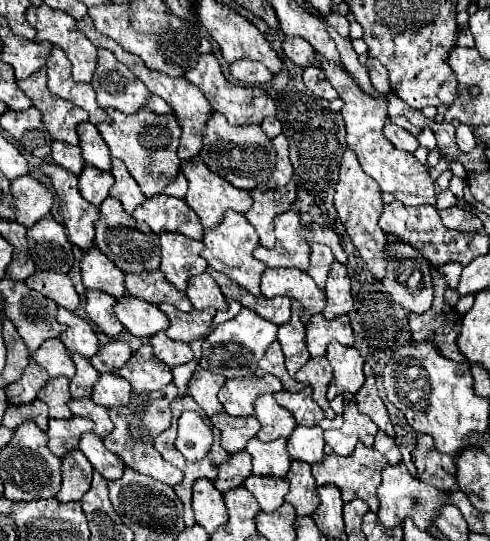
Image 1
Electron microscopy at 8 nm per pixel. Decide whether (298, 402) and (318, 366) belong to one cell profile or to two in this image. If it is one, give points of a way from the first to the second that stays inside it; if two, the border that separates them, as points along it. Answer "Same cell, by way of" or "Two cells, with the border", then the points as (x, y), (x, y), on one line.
Two cells, with the border (307, 386), (310, 386), (313, 389), (312, 397), (314, 398), (315, 404), (318, 404), (324, 410), (326, 418)

